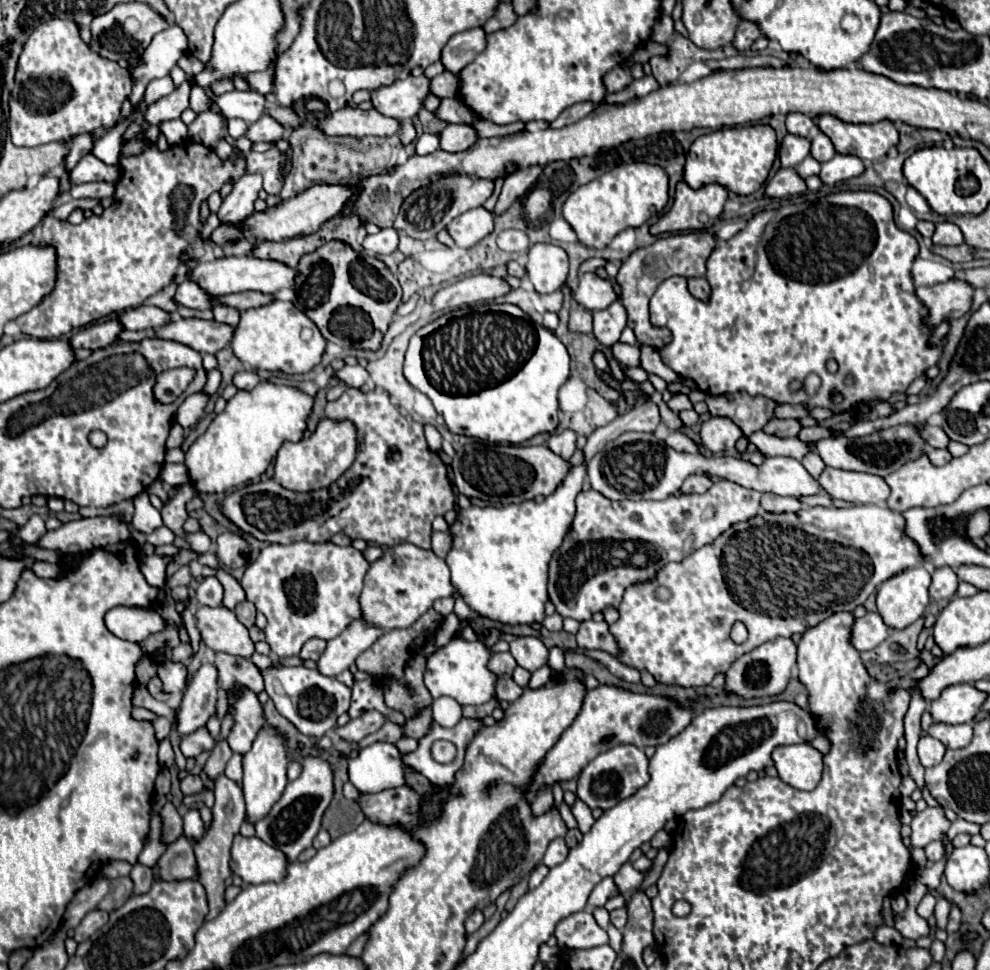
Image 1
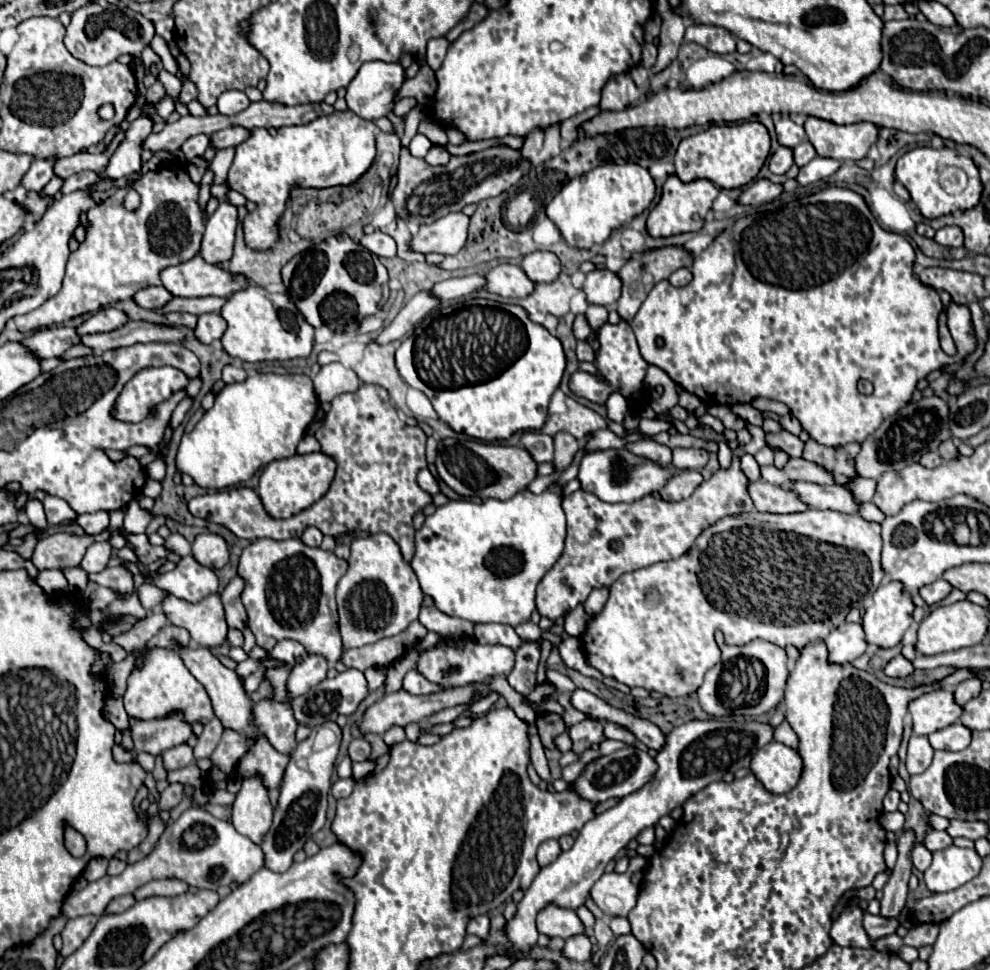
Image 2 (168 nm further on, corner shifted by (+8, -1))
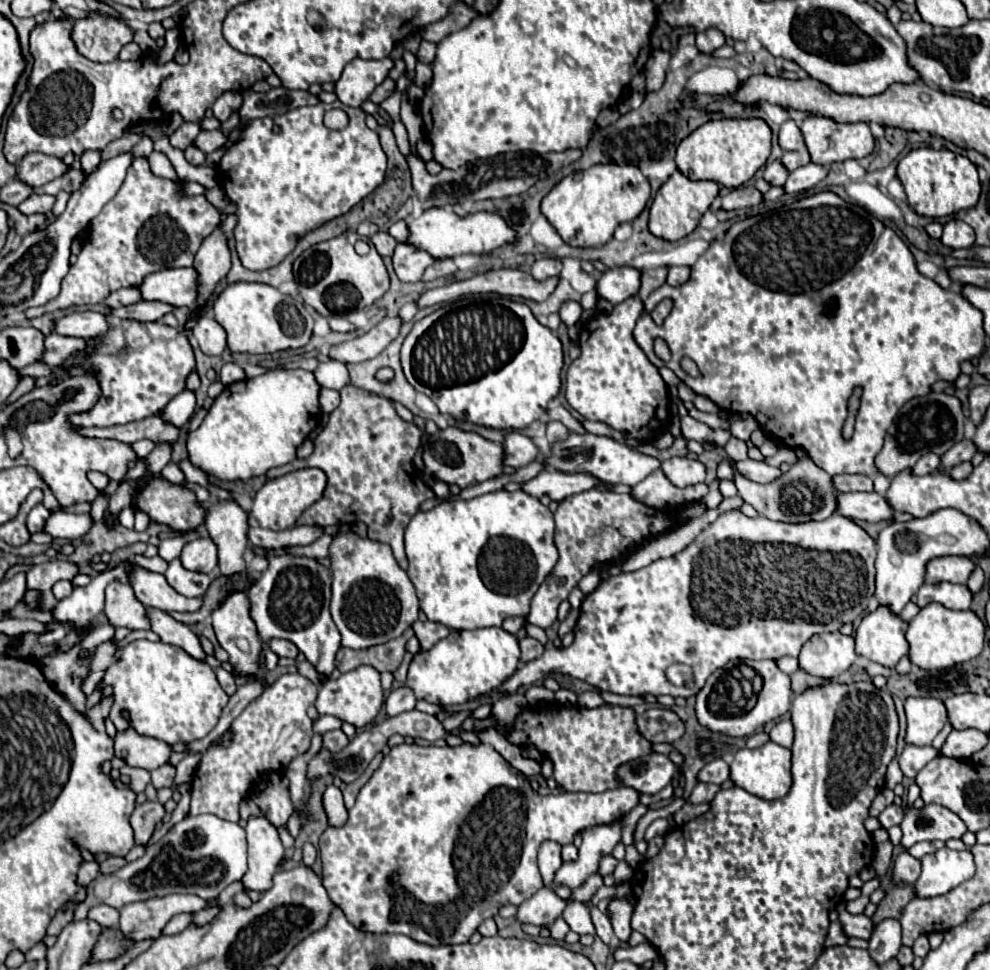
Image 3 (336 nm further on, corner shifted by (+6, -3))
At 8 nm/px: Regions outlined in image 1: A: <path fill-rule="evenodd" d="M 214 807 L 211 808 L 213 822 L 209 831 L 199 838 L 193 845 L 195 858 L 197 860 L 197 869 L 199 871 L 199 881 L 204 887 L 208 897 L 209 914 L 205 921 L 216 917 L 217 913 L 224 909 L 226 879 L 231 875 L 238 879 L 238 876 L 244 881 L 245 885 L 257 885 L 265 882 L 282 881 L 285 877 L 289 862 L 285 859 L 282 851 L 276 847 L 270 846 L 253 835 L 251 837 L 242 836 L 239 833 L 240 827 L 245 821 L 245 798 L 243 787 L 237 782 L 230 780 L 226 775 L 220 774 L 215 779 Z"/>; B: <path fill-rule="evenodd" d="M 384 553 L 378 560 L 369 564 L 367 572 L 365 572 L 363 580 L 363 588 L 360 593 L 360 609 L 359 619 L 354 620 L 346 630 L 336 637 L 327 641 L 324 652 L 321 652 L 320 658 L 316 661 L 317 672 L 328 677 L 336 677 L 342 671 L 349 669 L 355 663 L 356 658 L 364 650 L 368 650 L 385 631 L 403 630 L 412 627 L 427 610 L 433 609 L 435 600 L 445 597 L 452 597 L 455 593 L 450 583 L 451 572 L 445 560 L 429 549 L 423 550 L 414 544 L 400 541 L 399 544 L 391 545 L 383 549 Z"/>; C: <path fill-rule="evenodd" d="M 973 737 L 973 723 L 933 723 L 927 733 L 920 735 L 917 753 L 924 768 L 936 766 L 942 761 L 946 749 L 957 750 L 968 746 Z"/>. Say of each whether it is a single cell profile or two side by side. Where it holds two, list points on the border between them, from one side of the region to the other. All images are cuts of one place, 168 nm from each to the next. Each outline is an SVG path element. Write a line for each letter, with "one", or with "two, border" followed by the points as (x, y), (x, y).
A: two, border (238, 833), (232, 838), (229, 850), (228, 866), (233, 874)
B: two, border (358, 619), (369, 626), (381, 627), (385, 630)
C: two, border (927, 733), (938, 739), (947, 748)

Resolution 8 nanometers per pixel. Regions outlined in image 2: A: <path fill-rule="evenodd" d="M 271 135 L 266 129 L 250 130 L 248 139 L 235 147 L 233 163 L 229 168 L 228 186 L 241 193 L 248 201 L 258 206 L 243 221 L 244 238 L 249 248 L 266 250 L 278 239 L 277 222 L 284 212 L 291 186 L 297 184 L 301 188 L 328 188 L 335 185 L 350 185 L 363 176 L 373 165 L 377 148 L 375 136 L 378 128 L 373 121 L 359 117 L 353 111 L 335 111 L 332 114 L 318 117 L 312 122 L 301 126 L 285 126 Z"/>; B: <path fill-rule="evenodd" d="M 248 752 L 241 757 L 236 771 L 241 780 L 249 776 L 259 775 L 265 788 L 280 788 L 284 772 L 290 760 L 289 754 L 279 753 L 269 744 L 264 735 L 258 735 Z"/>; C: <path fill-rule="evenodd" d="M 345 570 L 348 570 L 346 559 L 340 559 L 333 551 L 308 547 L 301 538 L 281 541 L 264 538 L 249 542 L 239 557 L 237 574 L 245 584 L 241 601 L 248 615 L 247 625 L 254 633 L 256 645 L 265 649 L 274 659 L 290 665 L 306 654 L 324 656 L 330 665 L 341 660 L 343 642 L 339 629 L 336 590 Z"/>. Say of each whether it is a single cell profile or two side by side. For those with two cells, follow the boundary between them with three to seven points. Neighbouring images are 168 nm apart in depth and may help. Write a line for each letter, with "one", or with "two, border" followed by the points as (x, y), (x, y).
A: one
B: one
C: two, border (269, 653), (285, 638), (297, 640), (307, 653)

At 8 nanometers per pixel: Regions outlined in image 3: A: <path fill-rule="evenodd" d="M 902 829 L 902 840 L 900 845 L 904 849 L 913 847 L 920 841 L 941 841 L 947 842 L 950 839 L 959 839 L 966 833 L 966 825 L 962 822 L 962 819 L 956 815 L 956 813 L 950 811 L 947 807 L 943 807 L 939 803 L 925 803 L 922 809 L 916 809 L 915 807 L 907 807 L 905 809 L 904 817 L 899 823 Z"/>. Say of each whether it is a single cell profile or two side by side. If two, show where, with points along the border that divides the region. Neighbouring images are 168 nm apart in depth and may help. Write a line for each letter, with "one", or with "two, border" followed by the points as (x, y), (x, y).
A: one

